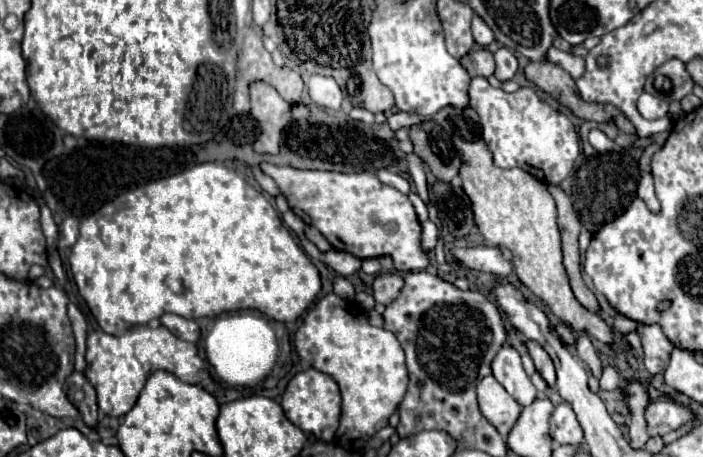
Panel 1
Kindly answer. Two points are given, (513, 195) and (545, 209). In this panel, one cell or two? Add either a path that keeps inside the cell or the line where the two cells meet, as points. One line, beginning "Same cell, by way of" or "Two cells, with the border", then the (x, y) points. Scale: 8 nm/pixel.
Same cell, by way of (533, 210)

